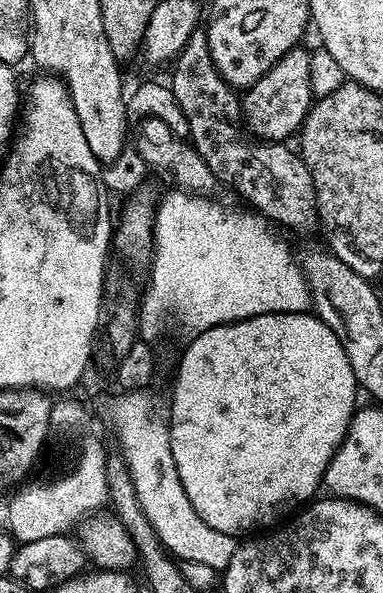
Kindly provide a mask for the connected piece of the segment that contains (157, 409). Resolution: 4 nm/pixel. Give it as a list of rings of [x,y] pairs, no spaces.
[[[141,388],[117,396],[111,393],[111,407],[107,412],[113,433],[117,435],[120,460],[130,473],[136,497],[154,529],[158,542],[178,560],[191,560],[208,564],[216,571],[223,571],[239,546],[236,538],[219,533],[197,513],[179,479],[174,454],[171,453],[170,433],[165,413],[152,390]]]

